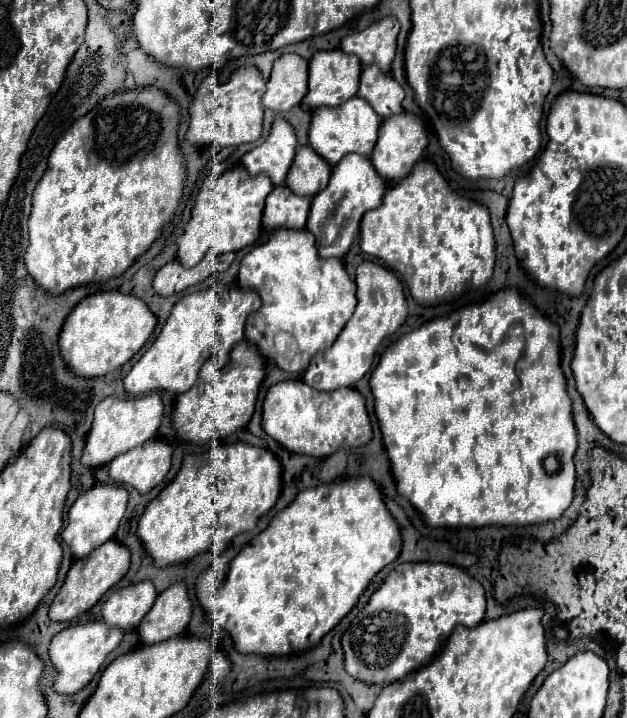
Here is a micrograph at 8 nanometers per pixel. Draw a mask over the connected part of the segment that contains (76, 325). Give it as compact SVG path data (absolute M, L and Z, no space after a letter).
M119 290L99 292L83 298L65 318L63 330L59 332L59 348L71 374L83 378L105 376L137 354L147 344L153 328L155 316L141 298L121 294Z

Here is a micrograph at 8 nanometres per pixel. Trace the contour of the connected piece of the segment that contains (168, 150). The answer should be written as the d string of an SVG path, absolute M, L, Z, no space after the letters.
M137 88L129 92L117 92L103 102L95 106L89 114L79 118L55 144L51 156L49 156L49 166L43 174L43 178L37 182L35 192L33 192L33 208L31 208L31 218L29 218L29 248L25 252L25 266L31 278L35 280L37 286L47 290L49 294L63 294L69 288L91 284L91 282L105 282L109 278L121 276L149 246L159 238L161 228L165 222L171 218L175 212L183 184L185 184L185 164L183 164L183 154L177 144L177 130L179 130L179 104L171 100L165 92L157 88Z

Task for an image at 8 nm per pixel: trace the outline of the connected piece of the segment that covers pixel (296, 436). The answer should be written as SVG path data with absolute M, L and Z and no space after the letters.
M285 380L269 388L263 402L263 430L283 448L325 458L339 448L365 446L371 440L371 422L365 408L365 398L355 388L339 388L331 394L311 390L303 380Z

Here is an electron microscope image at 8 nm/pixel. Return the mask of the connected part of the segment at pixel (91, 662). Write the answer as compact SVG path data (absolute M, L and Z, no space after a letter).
M93 620L87 624L71 624L69 628L55 634L49 644L49 658L55 668L51 688L57 694L77 694L79 690L83 690L91 682L91 678L99 672L105 658L119 646L121 638L123 632L119 628L107 626L103 620Z

